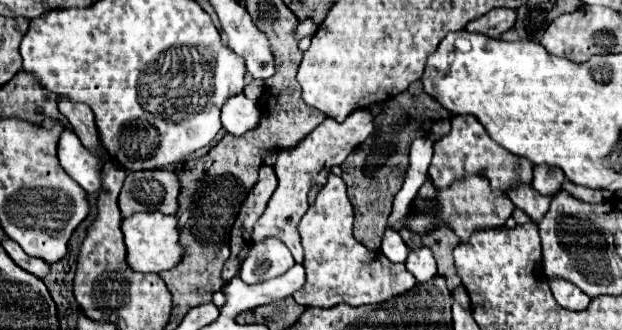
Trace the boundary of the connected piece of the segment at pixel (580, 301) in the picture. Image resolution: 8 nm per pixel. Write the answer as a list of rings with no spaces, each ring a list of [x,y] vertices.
[[[548,278],[548,286],[550,286],[556,302],[562,308],[568,308],[568,310],[584,310],[590,304],[590,298],[578,286],[570,284],[568,280]]]

